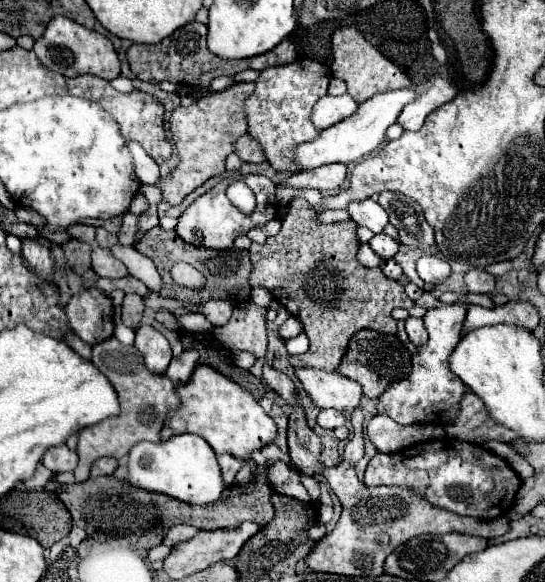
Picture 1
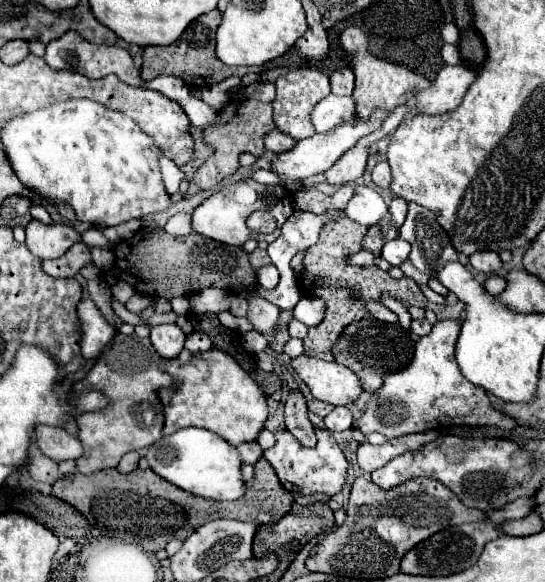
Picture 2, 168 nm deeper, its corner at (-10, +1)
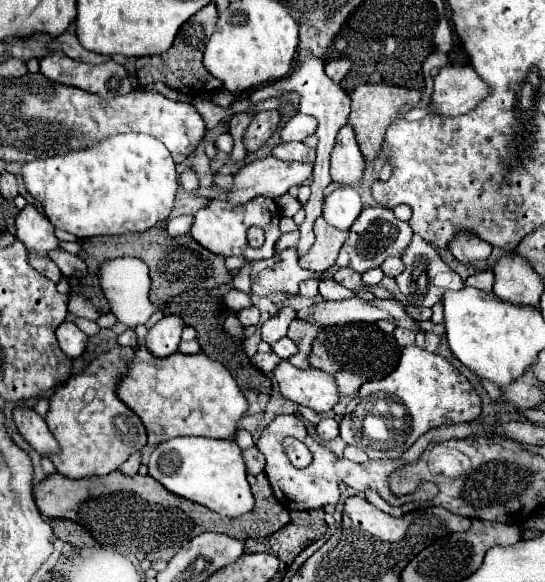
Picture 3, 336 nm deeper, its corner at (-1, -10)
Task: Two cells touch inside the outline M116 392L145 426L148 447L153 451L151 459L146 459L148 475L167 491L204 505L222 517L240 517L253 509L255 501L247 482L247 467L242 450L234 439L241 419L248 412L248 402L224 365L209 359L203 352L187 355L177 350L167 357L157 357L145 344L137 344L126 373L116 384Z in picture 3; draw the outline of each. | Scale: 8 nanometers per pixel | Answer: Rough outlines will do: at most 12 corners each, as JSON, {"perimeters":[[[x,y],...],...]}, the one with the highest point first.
{"perimeters":[[[134,347],[116,384],[148,447],[235,437],[248,402],[203,352]],[[234,438],[152,447],[148,475],[222,517],[255,501]]]}

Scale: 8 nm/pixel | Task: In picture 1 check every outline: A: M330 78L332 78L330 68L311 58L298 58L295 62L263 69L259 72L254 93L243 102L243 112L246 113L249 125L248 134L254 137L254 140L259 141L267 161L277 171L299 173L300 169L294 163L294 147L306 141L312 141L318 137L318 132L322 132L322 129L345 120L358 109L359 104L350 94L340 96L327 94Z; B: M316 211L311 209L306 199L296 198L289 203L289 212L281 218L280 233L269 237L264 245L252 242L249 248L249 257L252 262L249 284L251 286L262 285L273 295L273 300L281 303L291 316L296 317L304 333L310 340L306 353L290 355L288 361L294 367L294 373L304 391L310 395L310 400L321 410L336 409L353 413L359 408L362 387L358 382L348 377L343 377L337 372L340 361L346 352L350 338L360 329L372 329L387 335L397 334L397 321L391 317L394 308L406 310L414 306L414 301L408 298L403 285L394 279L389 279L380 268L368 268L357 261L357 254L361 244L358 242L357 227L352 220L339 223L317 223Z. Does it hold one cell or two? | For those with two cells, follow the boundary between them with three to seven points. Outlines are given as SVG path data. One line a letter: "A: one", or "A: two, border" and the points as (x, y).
A: two, border (327, 94), (322, 96), (313, 105), (310, 112), (310, 120), (319, 131)
B: two, border (295, 368), (314, 367), (336, 371)

